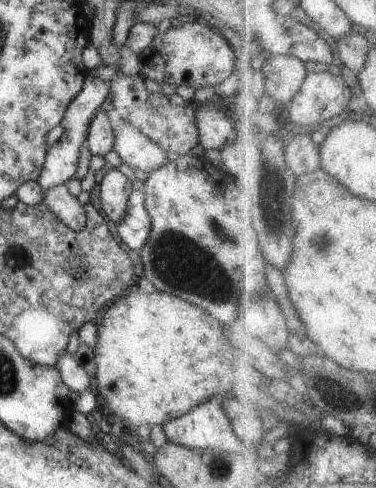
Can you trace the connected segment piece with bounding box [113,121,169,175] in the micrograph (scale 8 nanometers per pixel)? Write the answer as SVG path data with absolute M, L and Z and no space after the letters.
M118 121L114 132L113 149L119 154L122 162L134 172L140 170L148 175L169 162L165 150L126 121Z

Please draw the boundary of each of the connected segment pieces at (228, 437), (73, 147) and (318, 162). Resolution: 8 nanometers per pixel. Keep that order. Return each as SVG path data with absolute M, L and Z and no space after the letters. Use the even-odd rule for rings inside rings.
M225 396L209 398L194 406L190 412L180 415L163 424L167 440L171 443L187 446L196 450L220 451L224 453L236 453L241 450L241 442L234 432L231 420L223 407Z
M87 75L84 79L82 90L73 98L73 101L66 107L63 119L62 128L64 133L60 139L47 150L45 163L41 170L41 175L37 182L42 190L67 184L70 181L78 168L78 158L80 158L80 148L85 143L89 124L92 122L96 111L100 110L101 104L108 98L109 84L106 81L99 80Z
M308 131L299 133L288 145L288 161L298 176L322 168L323 156L321 146L314 142Z

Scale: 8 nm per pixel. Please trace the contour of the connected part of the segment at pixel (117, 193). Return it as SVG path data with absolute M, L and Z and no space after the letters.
M117 168L105 171L100 181L100 200L104 214L115 224L126 214L127 202L132 194L131 180Z

